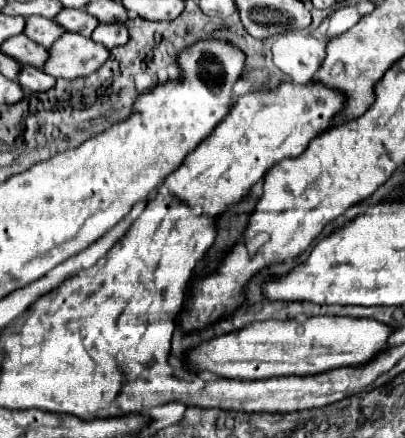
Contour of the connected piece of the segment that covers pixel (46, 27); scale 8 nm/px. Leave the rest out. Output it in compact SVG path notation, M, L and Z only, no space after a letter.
M29 17L25 19L25 29L23 33L33 39L35 43L43 45L45 49L49 49L63 33L65 29L63 27L57 27L51 19L41 19L41 17Z

